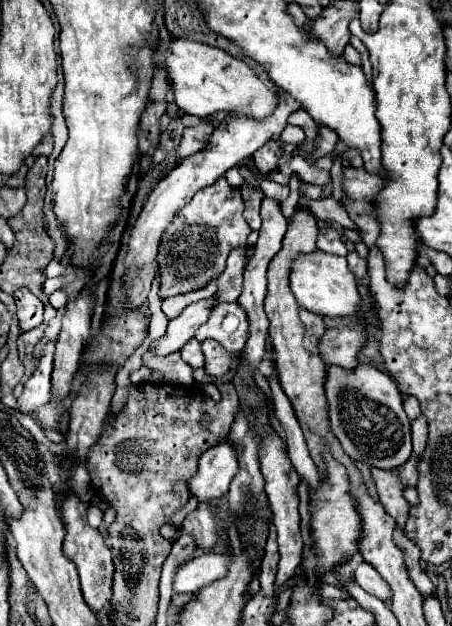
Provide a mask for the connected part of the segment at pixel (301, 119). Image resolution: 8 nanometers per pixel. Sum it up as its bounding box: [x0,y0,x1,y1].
[289,108,317,140]

